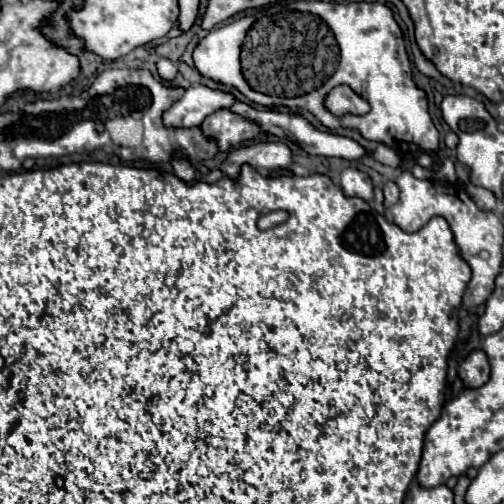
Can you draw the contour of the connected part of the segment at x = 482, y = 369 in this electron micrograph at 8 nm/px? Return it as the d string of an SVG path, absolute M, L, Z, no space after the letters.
M483 350L471 352L461 364L459 364L459 378L467 388L479 388L491 378L489 362Z

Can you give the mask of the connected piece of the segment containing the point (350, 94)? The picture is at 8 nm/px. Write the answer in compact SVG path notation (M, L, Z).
M335 86L327 98L325 98L325 108L335 114L335 116L343 116L343 114L367 114L369 112L369 102L365 102L365 98L361 98L351 86Z

